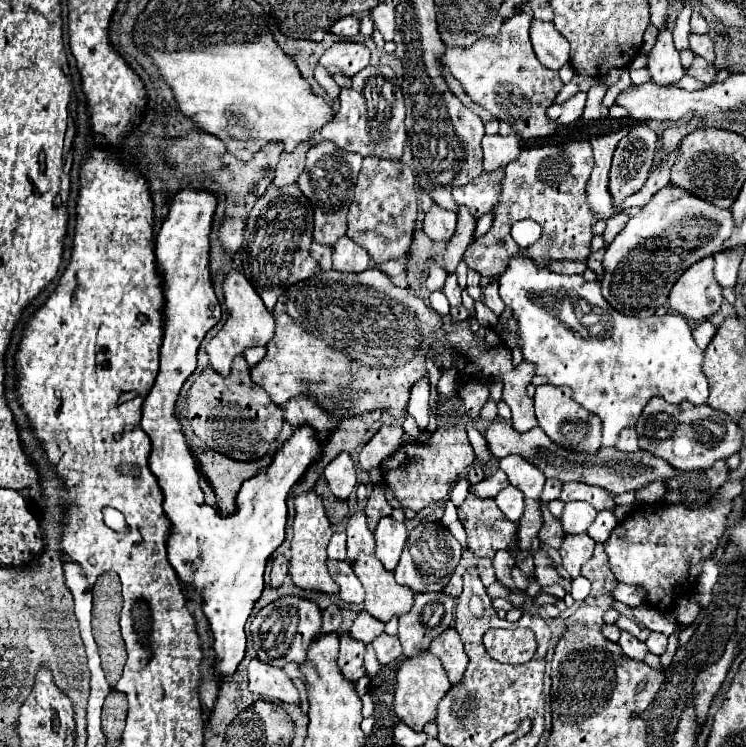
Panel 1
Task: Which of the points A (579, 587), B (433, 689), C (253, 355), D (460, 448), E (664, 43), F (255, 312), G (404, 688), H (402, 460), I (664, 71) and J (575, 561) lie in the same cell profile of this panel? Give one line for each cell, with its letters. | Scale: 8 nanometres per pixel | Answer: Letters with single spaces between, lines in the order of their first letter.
A
B G
C
D H
E I
F
J

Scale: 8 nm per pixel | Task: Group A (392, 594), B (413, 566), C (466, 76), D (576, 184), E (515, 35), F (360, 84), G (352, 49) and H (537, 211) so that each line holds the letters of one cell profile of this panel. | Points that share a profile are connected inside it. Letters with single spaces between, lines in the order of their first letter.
A
B
C E
D H
F
G

